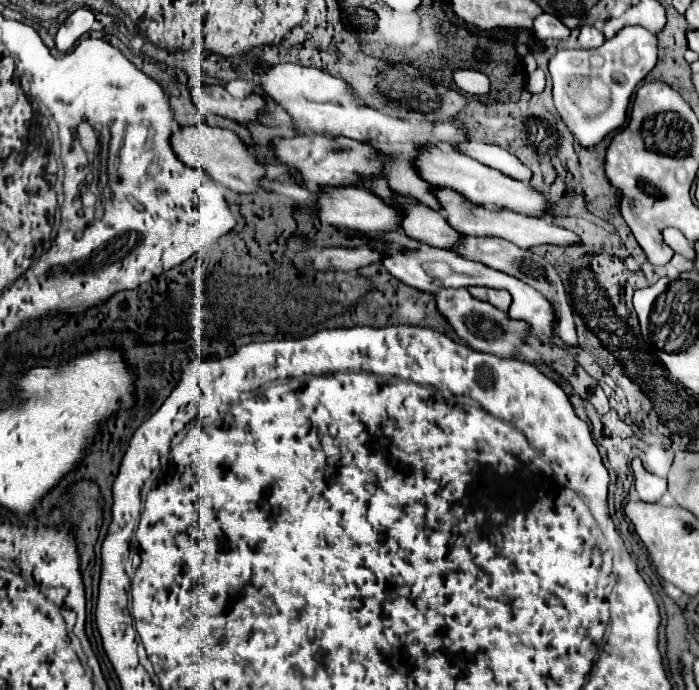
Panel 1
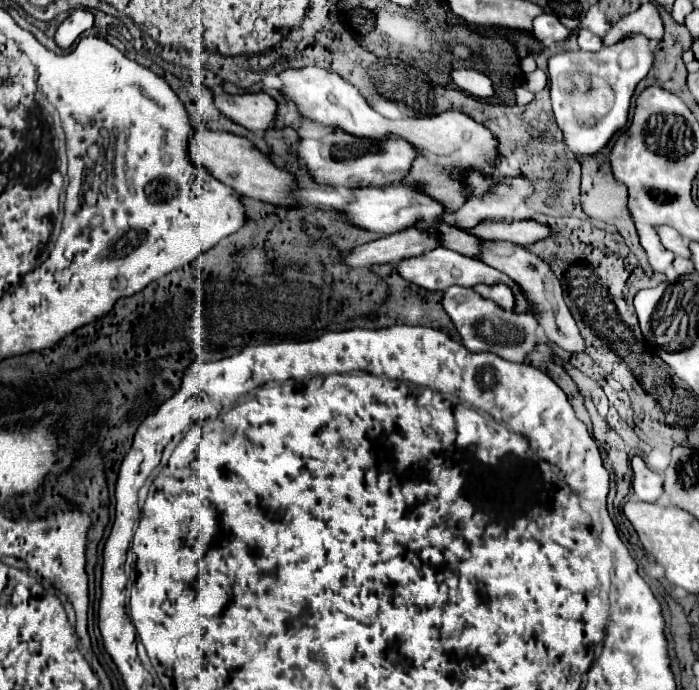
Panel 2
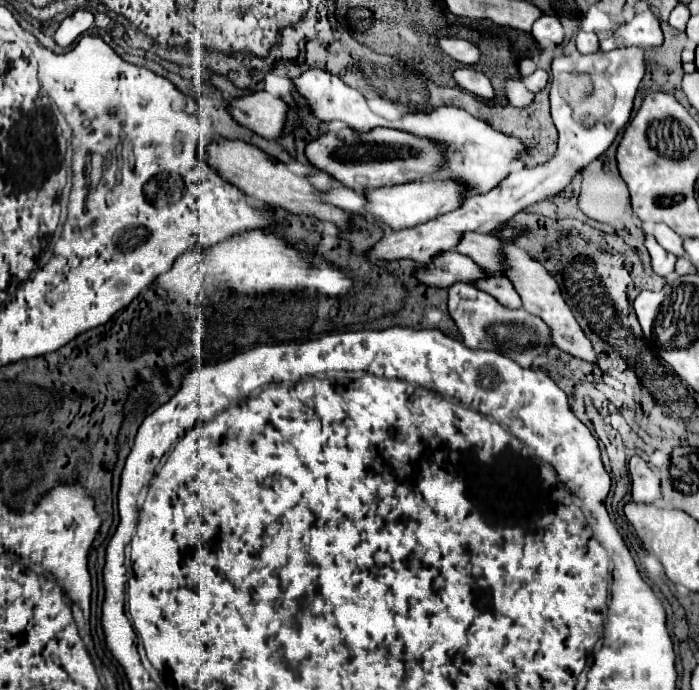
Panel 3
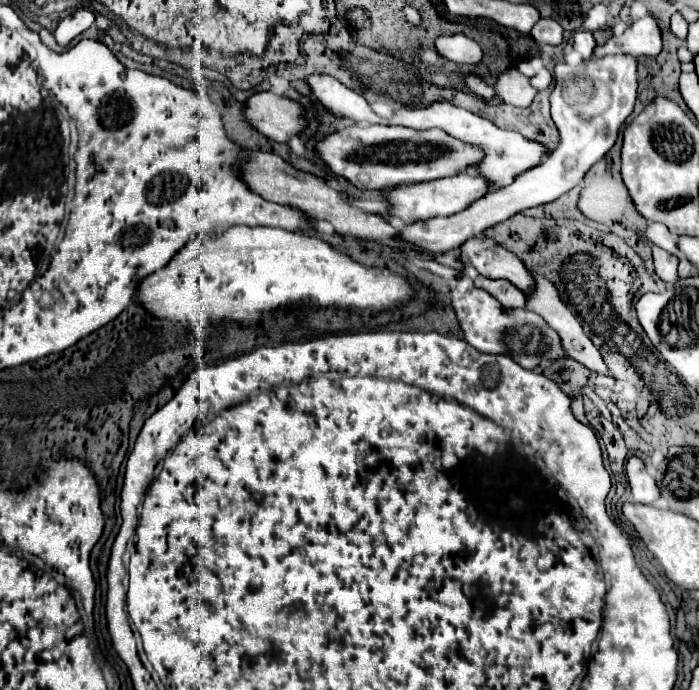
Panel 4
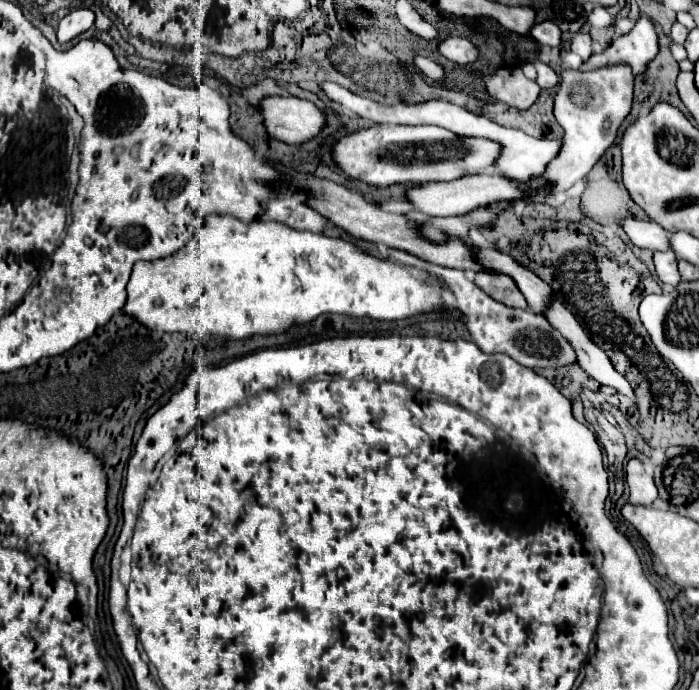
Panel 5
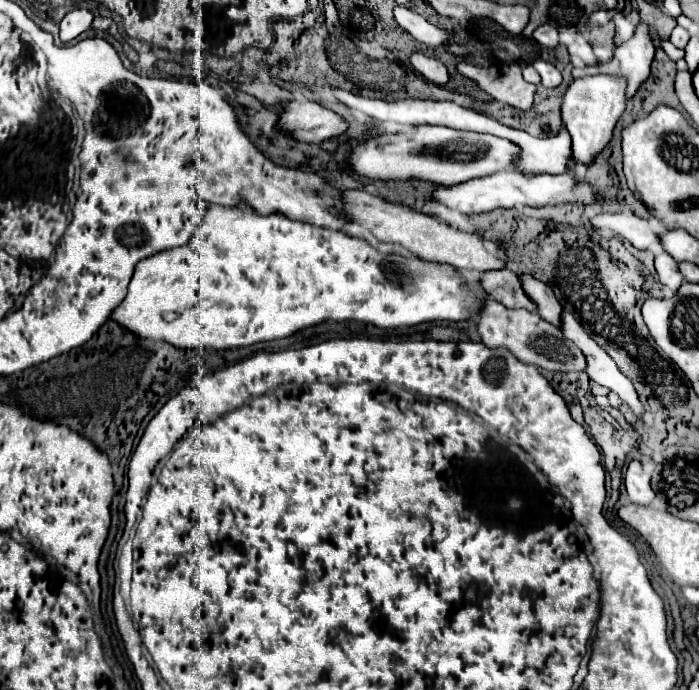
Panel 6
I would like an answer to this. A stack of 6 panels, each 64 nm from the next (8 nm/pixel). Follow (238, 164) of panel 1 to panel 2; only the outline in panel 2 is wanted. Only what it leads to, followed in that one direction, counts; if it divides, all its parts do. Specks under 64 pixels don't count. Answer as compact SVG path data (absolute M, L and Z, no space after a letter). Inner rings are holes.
M196 128L192 132L194 136L188 142L188 156L190 160L210 172L214 178L224 182L226 186L234 188L238 194L256 198L262 202L278 204L278 206L292 206L294 200L294 178L290 172L274 166L264 154L256 150L256 146L236 134L220 132L220 130L208 130L208 128Z

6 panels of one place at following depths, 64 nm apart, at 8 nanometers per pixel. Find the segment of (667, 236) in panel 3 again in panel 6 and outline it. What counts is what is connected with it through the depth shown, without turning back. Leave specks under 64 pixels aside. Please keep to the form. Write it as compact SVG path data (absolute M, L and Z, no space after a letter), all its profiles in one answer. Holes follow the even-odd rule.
M630 212L596 214L596 216L590 216L590 222L598 230L612 230L614 236L626 238L634 248L662 252L662 244L658 240L658 234L652 230L650 222L638 218L638 216L630 214Z

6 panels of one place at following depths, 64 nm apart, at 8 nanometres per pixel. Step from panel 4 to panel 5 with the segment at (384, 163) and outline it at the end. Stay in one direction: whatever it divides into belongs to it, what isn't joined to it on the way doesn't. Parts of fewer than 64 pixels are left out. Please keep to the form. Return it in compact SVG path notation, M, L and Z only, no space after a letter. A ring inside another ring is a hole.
M370 126L340 136L332 146L332 160L344 174L376 188L484 174L494 168L498 156L500 144L486 138L462 138L440 126Z

